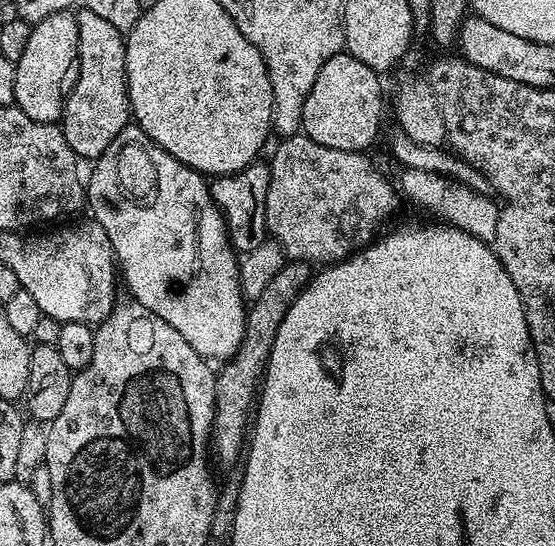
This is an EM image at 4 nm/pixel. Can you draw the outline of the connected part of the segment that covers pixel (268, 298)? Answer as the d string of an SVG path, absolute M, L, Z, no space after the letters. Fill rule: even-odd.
M287 260L284 267L264 287L264 292L256 295L249 302L244 323L244 339L240 347L229 361L217 370L214 378L216 399L214 400L214 427L212 430L212 457L223 467L230 467L234 461L243 456L244 442L248 437L248 426L252 421L252 410L256 405L256 394L264 380L266 364L272 351L272 343L276 343L276 331L280 331L280 323L284 323L284 315L288 315L288 307L296 303L300 291L310 281L312 265L308 261Z

